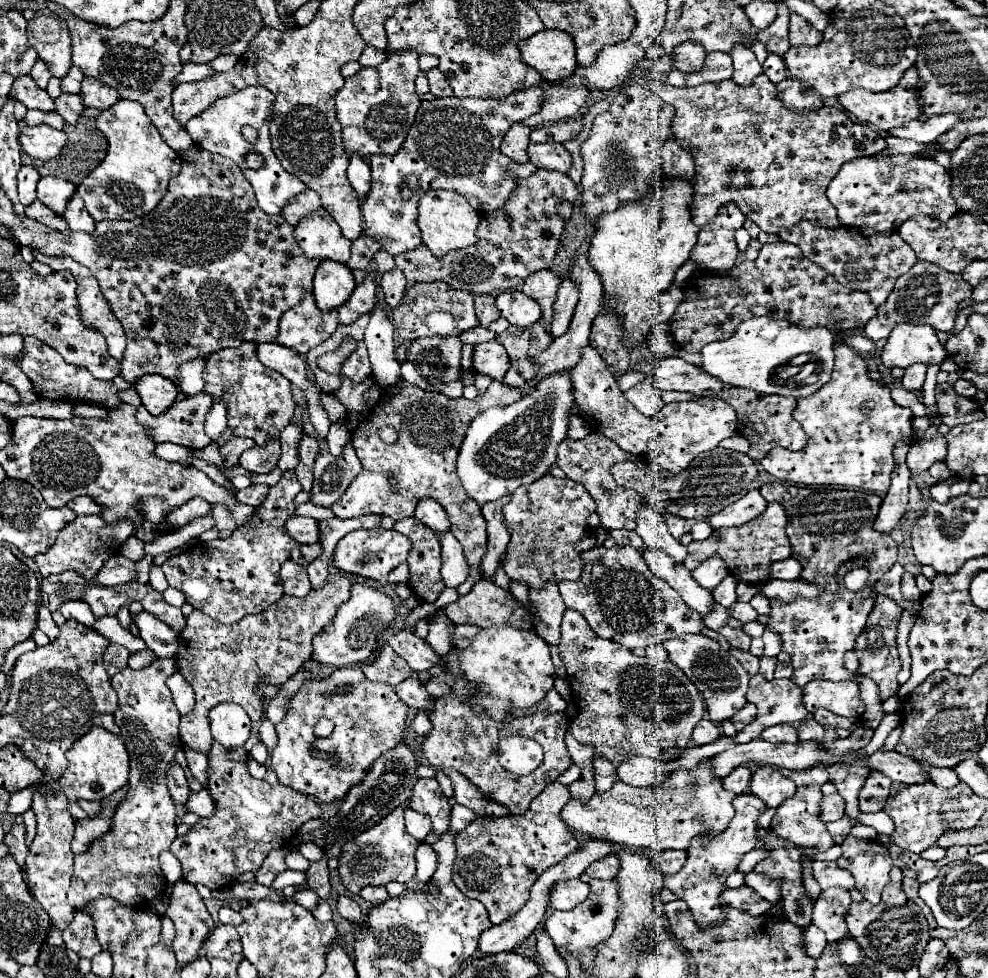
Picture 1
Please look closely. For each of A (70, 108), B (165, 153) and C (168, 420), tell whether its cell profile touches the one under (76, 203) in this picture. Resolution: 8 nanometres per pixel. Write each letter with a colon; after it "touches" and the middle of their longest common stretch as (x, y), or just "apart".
A: apart
B: touches (85, 205)
C: apart

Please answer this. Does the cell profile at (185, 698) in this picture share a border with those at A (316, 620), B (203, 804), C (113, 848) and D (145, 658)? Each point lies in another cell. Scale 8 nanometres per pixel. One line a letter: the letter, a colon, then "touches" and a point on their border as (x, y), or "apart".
A: touches (191, 688)
B: apart
C: touches (171, 693)
D: apart

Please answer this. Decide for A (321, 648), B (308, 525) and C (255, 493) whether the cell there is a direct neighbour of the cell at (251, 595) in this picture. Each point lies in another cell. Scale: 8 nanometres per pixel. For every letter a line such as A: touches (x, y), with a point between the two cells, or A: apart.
A: apart
B: touches (288, 532)
C: touches (264, 498)

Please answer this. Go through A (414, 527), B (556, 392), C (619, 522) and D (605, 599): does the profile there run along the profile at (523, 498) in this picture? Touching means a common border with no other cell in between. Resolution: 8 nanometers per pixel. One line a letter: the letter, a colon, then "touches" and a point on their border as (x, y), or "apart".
A: apart
B: touches (527, 485)
C: touches (586, 489)
D: touches (581, 571)

